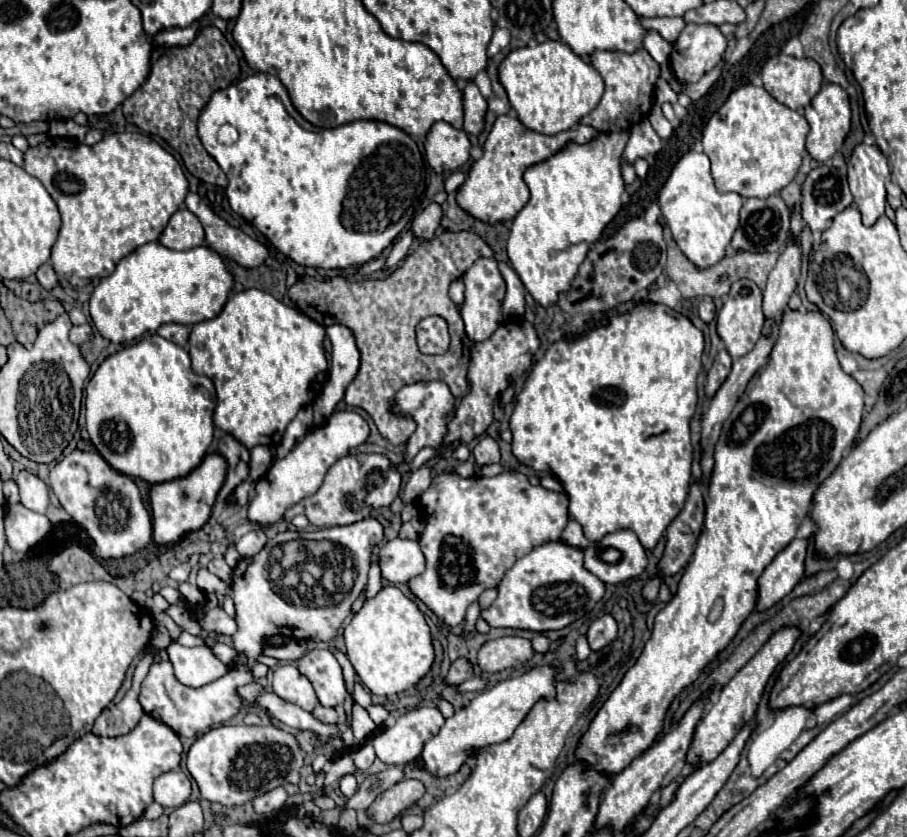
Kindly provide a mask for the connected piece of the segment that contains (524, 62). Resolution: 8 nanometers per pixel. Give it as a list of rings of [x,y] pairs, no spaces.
[[[547,40],[539,46],[513,50],[499,66],[499,80],[507,90],[519,120],[539,134],[559,134],[573,128],[589,110],[597,106],[605,90],[601,74],[583,62],[565,42]]]

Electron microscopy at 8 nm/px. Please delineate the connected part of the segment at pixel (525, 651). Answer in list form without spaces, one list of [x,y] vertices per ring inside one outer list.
[[[519,636],[489,640],[481,646],[477,664],[483,672],[495,674],[507,668],[521,668],[533,656],[531,642]]]

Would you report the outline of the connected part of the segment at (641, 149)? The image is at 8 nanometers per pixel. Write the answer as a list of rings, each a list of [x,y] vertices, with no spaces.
[[[641,120],[637,126],[631,128],[631,138],[621,154],[621,162],[633,164],[637,158],[655,156],[661,150],[661,140],[651,128],[649,120]]]

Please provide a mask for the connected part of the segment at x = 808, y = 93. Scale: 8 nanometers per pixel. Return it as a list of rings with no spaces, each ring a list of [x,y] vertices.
[[[779,54],[763,66],[761,80],[765,90],[777,102],[799,110],[815,98],[823,84],[823,74],[819,64],[811,58]]]

